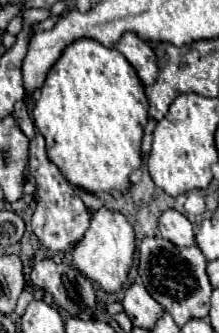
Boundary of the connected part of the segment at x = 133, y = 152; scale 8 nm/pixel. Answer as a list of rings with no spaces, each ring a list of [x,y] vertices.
[[[79,39],[71,43],[51,67],[39,89],[33,119],[39,133],[45,137],[49,159],[69,183],[89,193],[111,193],[129,189],[131,173],[141,167],[141,139],[149,119],[148,109],[145,87],[129,61],[113,47],[105,47],[93,39]]]

